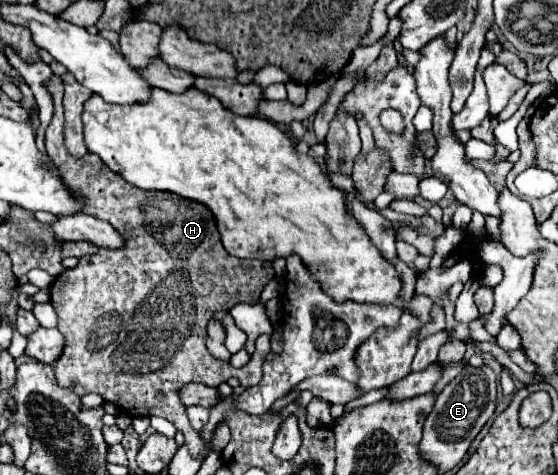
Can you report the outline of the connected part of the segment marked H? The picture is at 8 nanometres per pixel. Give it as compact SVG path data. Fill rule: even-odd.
M54 76L46 82L46 86L54 96L54 116L46 130L48 156L56 164L56 170L60 170L64 186L68 186L68 190L72 190L72 194L80 198L80 202L84 202L84 212L110 222L124 238L124 248L120 250L98 248L96 254L86 254L84 258L80 258L80 264L76 268L64 270L60 276L56 276L54 284L50 286L50 304L58 314L56 328L66 338L66 346L60 358L52 364L56 382L64 388L74 390L78 396L90 392L100 394L106 402L118 404L120 408L134 416L162 416L170 420L176 426L176 430L180 430L186 436L186 446L192 450L192 454L202 456L204 444L200 442L200 434L190 426L186 418L186 408L178 398L178 388L188 382L220 386L230 376L238 378L240 386L244 388L260 382L262 364L270 352L270 336L260 334L250 362L244 368L234 370L230 368L228 362L216 360L208 352L206 326L216 310L230 310L230 306L236 304L236 296L234 292L228 296L228 288L264 288L274 278L272 262L230 256L222 246L216 218L204 204L182 198L172 192L140 190L126 182L124 178L120 178L120 174L110 170L96 154L88 152L84 158L72 158L64 148L62 138L64 124L62 78Z

